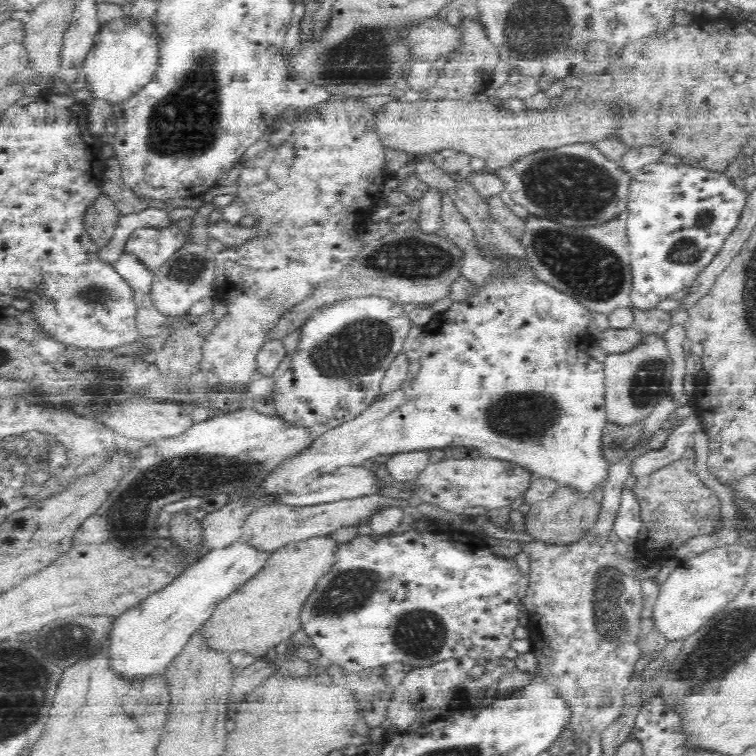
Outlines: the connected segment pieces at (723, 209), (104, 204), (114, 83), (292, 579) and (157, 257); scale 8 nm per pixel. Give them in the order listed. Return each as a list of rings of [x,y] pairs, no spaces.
[[[656,162],[653,164],[645,165],[642,169],[636,170],[633,175],[632,182],[629,186],[629,195],[627,196],[627,247],[630,253],[630,266],[631,266],[631,305],[640,308],[641,310],[656,309],[656,304],[662,297],[668,297],[674,292],[684,290],[687,286],[690,286],[698,276],[699,272],[702,272],[710,261],[720,252],[723,247],[724,241],[728,238],[728,235],[738,226],[738,222],[741,218],[742,211],[746,206],[746,188],[734,184],[734,181],[730,181],[730,178],[724,173],[711,172],[709,169],[702,170],[702,168],[696,168],[694,165],[681,163],[679,165],[664,164],[664,162]]]
[[[103,192],[94,197],[81,216],[83,227],[91,238],[92,245],[96,247],[102,247],[112,238],[120,218],[121,214],[114,202]]]
[[[126,14],[114,18],[102,26],[90,53],[87,55],[81,76],[86,79],[88,89],[94,98],[106,98],[113,103],[134,96],[148,84],[158,67],[160,48],[163,44],[159,36],[155,16],[135,18]]]
[[[324,535],[290,542],[274,550],[266,568],[218,602],[206,620],[206,640],[216,648],[248,650],[254,656],[267,654],[278,643],[289,641],[288,636],[301,628],[300,612],[304,602],[320,580],[338,565],[341,546],[336,538]]]
[[[138,227],[125,240],[121,256],[135,258],[148,272],[153,273],[184,243],[185,232]]]

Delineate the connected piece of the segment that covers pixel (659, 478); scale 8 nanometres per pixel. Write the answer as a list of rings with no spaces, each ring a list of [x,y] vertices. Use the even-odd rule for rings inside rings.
[[[687,449],[684,456],[668,466],[637,477],[633,486],[642,506],[644,527],[639,539],[639,551],[652,548],[664,556],[672,557],[688,538],[714,533],[714,522],[720,520],[721,502],[716,494],[704,485],[694,470],[694,450]]]

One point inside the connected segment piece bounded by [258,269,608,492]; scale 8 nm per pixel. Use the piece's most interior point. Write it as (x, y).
(507, 372)

